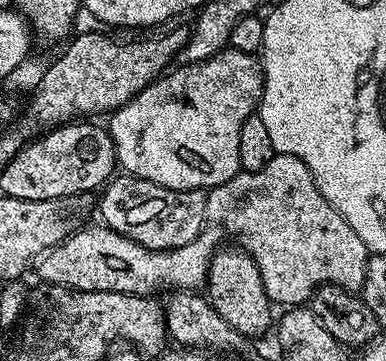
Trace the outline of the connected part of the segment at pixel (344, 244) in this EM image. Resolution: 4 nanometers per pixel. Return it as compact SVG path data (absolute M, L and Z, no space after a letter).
M275 153L263 170L236 174L226 184L213 186L207 196L204 229L190 244L174 250L151 250L106 225L88 226L36 258L34 270L39 281L86 292L141 296L155 295L155 290L196 292L207 283L212 255L225 241L224 234L229 234L229 239L258 264L266 296L277 307L299 307L319 286L363 291L370 252L358 232L318 192L310 168L298 156Z

